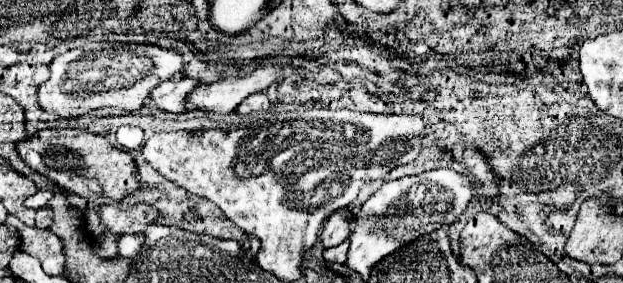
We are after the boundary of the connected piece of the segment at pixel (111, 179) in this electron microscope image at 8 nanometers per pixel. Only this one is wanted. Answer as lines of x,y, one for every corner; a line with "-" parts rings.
42,129
32,139
18,143
18,153
32,171
46,175
62,189
86,199
106,197
120,203
140,187
140,177
132,155
114,147
108,139
82,129

